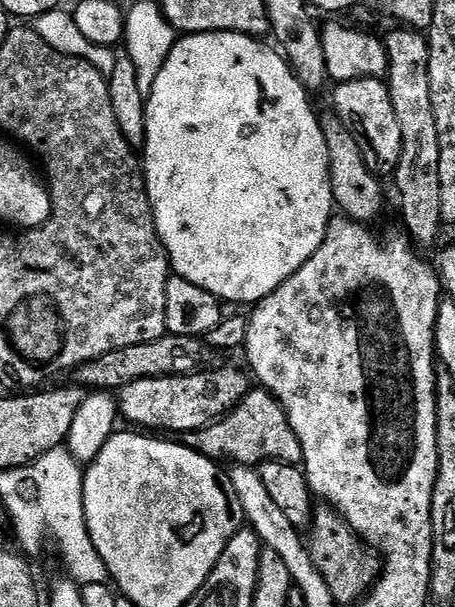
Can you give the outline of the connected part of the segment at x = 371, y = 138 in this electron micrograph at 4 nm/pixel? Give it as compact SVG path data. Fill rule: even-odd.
M364 77L361 80L342 81L332 89L331 111L344 123L346 130L358 142L362 150L362 162L374 175L391 177L402 158L402 130L398 127L398 116L390 102L387 83L383 79Z

